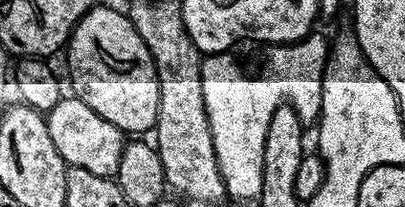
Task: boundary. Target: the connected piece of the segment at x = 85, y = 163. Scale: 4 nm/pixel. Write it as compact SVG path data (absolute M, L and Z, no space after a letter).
M62 98L46 114L50 138L54 138L54 147L62 154L69 168L85 168L90 174L109 178L115 177L118 162L122 162L122 150L126 143L125 133L118 126L106 122L86 102L75 98Z

